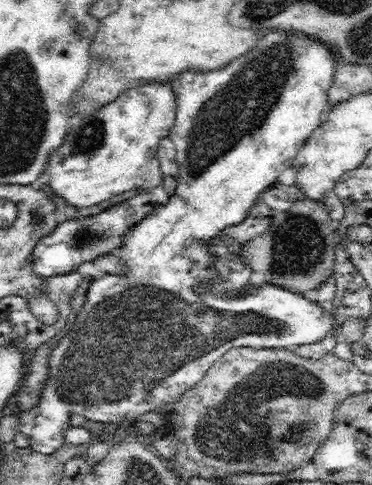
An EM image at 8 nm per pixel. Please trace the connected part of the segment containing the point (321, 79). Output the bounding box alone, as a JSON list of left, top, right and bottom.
[19,29,336,454]

